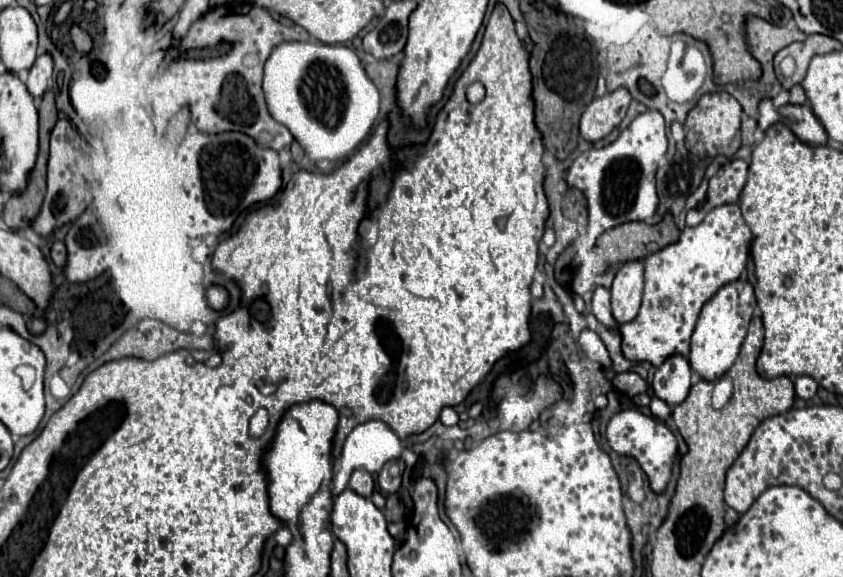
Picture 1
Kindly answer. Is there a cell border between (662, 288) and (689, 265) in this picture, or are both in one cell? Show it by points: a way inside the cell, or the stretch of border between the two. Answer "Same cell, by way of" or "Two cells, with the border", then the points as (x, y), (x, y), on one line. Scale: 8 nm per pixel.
Same cell, by way of (683, 265)

